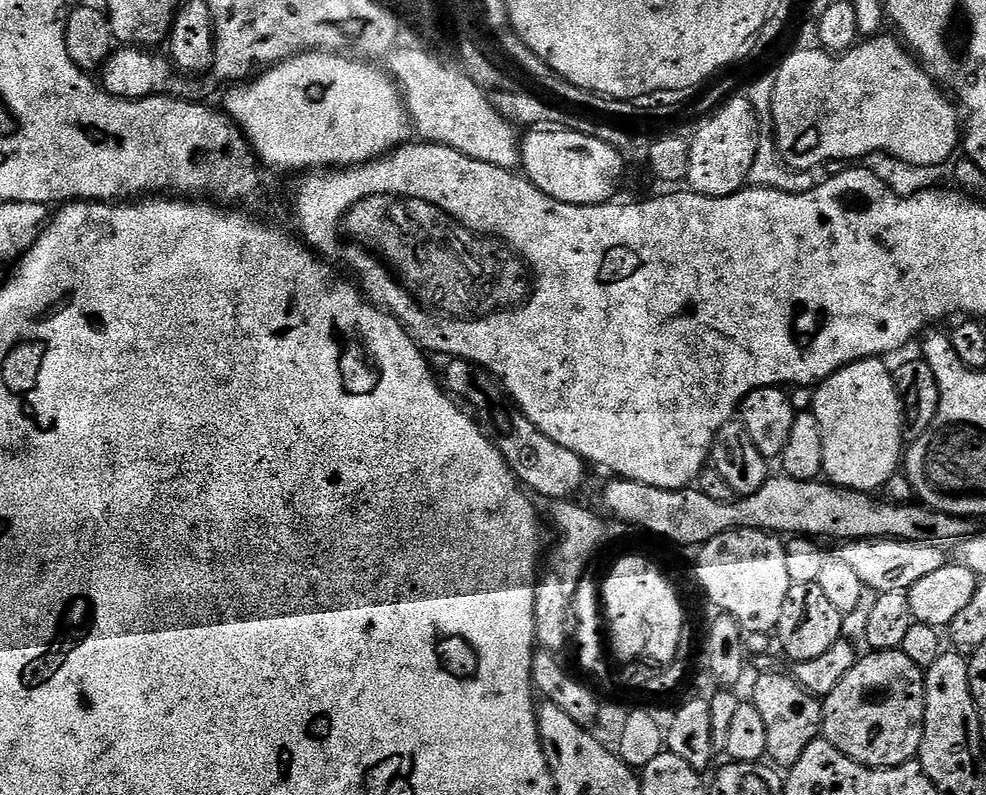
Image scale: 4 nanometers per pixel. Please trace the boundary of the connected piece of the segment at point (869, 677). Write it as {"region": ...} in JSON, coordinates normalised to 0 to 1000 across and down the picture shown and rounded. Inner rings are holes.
{"region":[[[912,818],[873,824],[868,835],[834,881],[834,926],[858,953],[879,966],[910,966],[928,957],[937,922],[937,845]]]}

